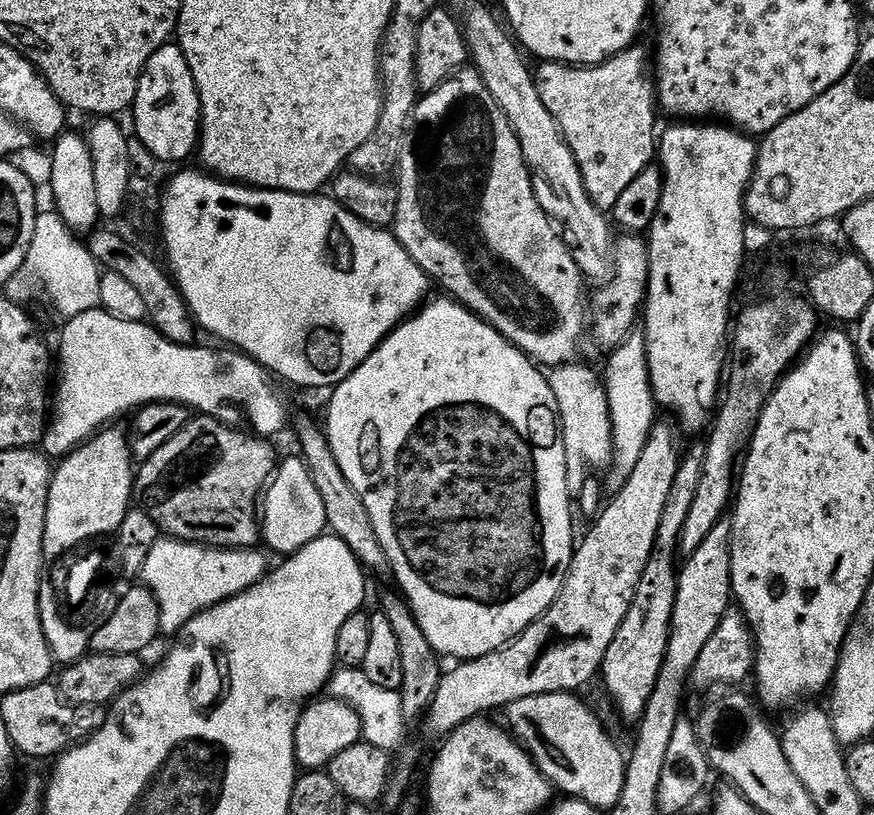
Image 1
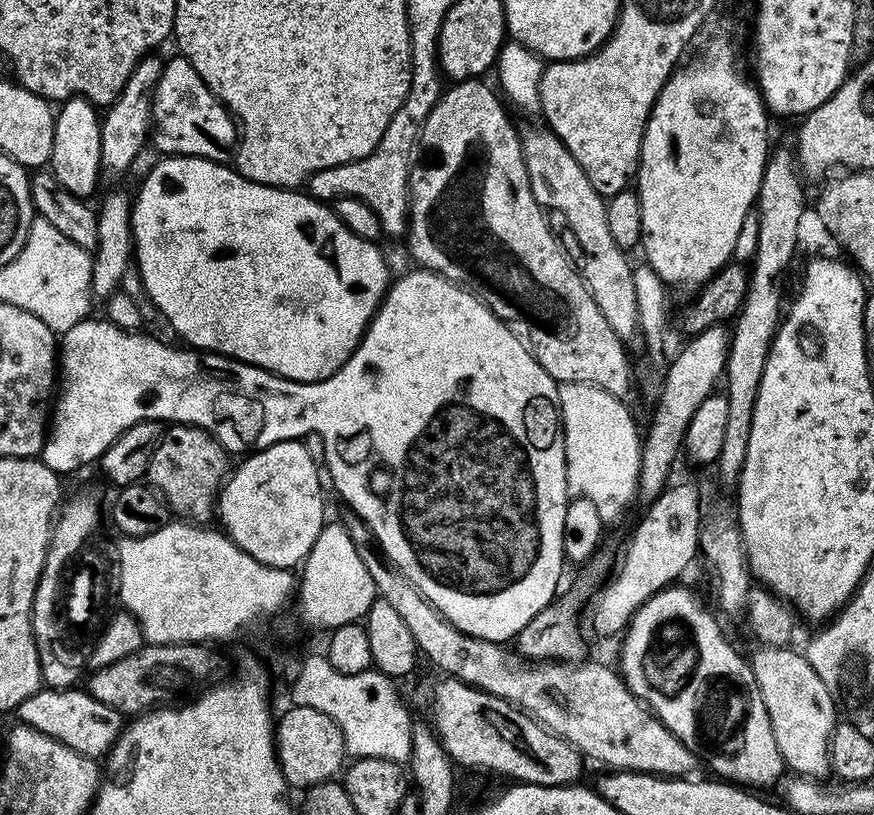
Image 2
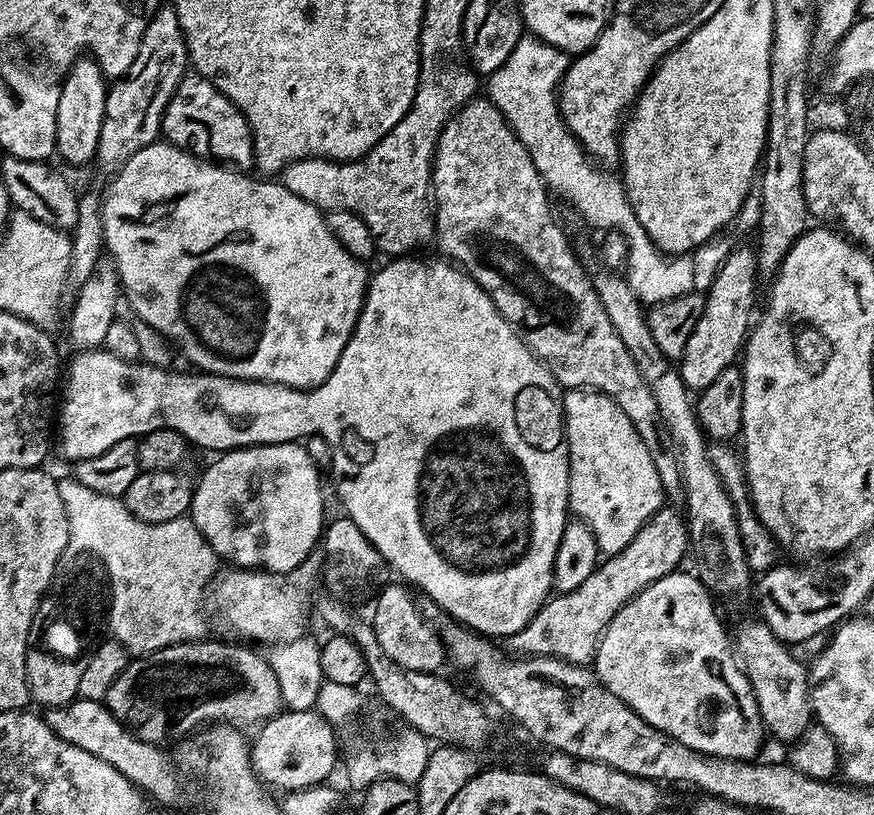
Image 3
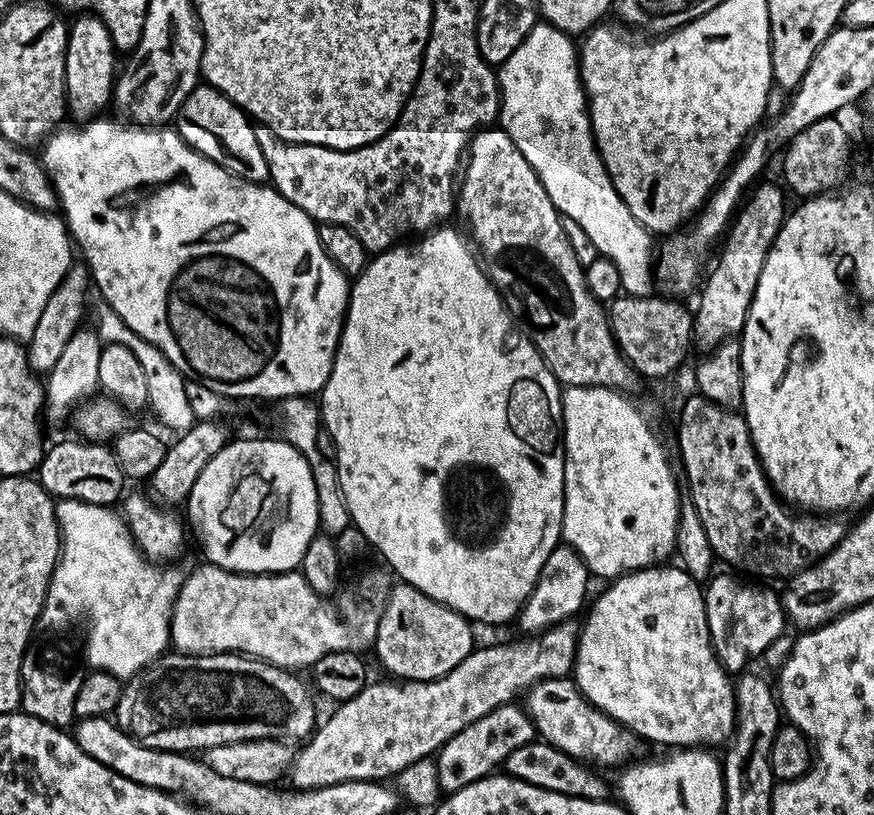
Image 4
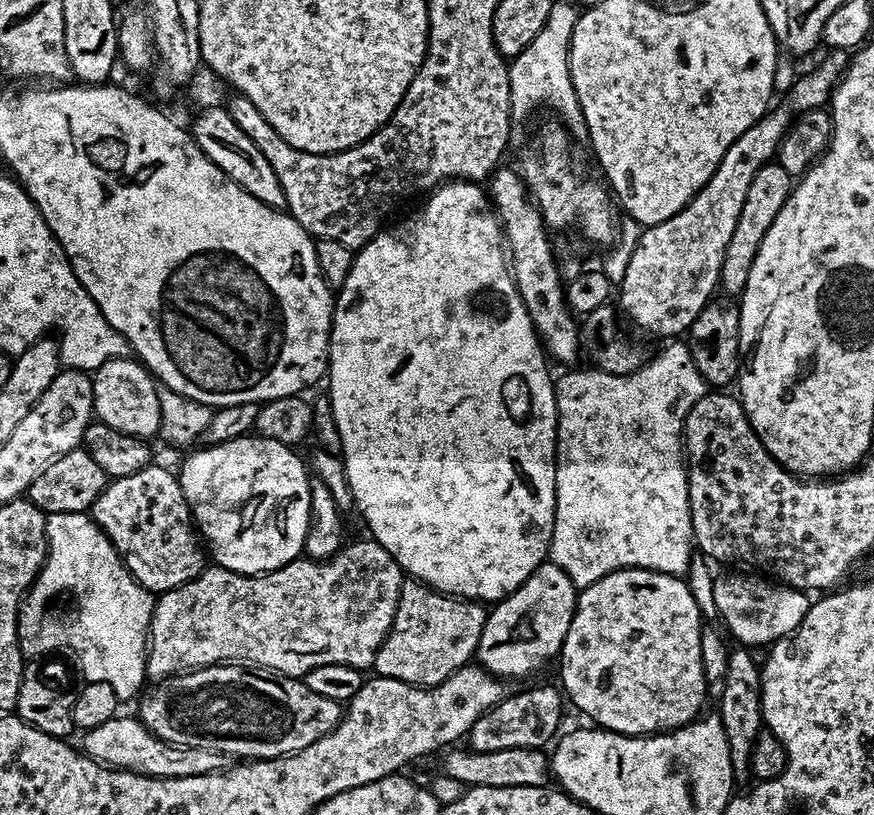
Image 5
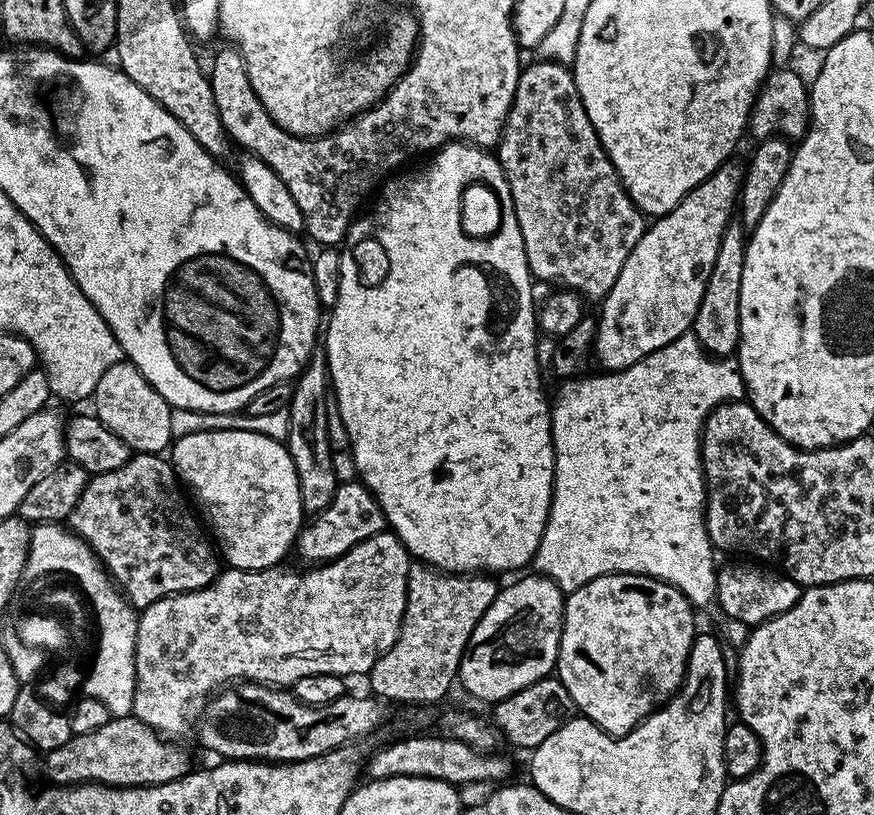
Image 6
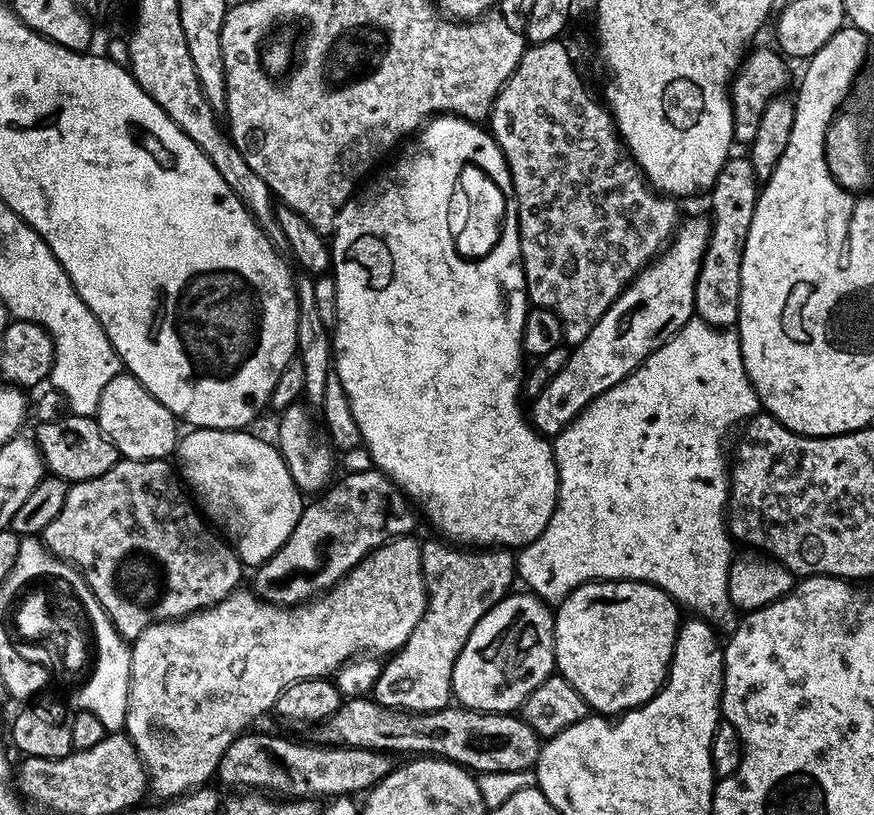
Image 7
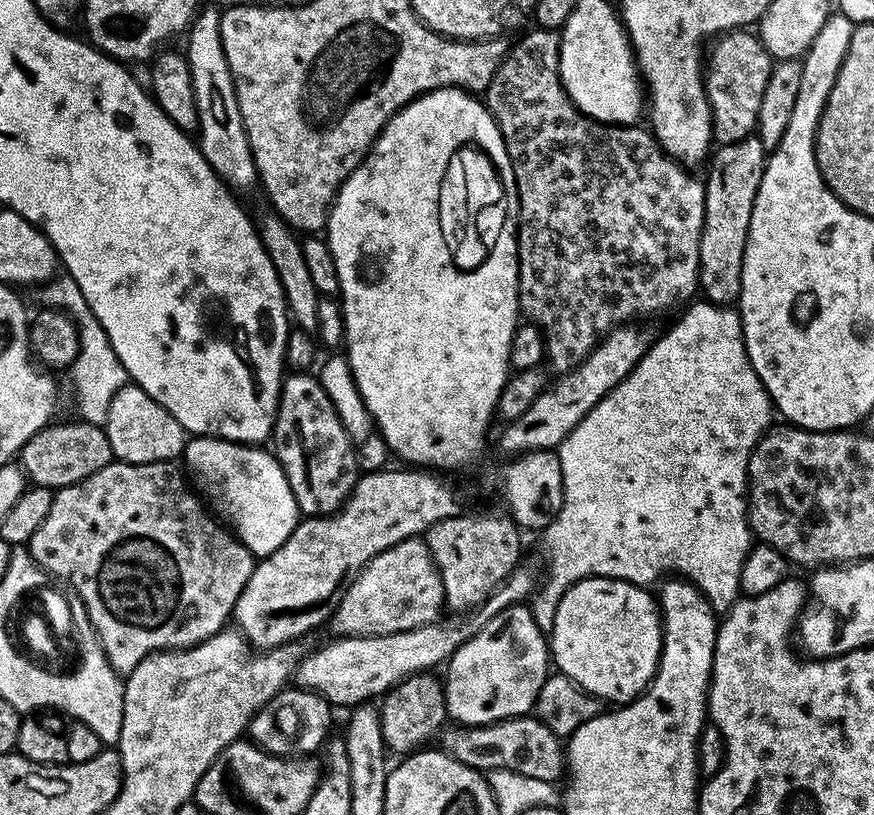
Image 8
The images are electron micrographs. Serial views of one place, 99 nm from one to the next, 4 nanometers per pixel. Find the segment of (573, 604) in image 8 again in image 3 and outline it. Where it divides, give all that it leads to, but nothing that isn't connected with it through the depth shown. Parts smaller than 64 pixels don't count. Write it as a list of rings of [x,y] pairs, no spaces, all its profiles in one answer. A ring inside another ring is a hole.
[[[677,570],[658,578],[650,586],[646,586],[638,593],[633,600],[626,602],[618,614],[606,626],[606,630],[600,636],[600,645],[596,648],[596,658],[594,661],[594,671],[602,686],[614,694],[614,698],[620,698],[634,710],[650,726],[662,730],[670,738],[682,742],[682,746],[690,746],[690,750],[698,750],[707,756],[717,756],[718,758],[730,758],[731,760],[751,760],[755,761],[761,755],[761,745],[766,740],[766,729],[764,721],[760,718],[758,702],[754,698],[754,690],[748,681],[748,675],[744,673],[743,667],[734,655],[733,645],[730,643],[730,632],[724,629],[724,624],[720,621],[720,616],[716,613],[716,608],[712,605],[713,593],[700,580],[699,575],[691,571]]]

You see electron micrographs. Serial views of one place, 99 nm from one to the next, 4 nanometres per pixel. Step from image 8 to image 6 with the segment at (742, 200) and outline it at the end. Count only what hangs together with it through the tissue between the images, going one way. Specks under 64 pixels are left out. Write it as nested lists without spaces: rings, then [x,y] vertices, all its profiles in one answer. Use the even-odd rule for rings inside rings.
[[[733,222],[726,226],[722,242],[718,246],[718,258],[714,258],[714,270],[706,282],[698,314],[694,314],[691,335],[698,338],[705,352],[717,358],[728,358],[740,347],[740,299],[742,298],[742,270],[746,262],[746,229]]]

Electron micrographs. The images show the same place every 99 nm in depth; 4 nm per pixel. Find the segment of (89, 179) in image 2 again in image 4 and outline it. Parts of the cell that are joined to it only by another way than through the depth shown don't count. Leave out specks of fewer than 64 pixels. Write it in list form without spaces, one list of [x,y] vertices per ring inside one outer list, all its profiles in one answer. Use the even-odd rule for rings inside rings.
[[[80,14],[75,17],[76,21],[71,21],[68,30],[68,45],[64,55],[64,94],[66,97],[66,108],[69,113],[77,116],[77,121],[87,122],[99,117],[100,112],[114,96],[114,81],[118,75],[118,53],[112,46],[112,39],[106,30],[106,26],[99,18],[91,14]]]

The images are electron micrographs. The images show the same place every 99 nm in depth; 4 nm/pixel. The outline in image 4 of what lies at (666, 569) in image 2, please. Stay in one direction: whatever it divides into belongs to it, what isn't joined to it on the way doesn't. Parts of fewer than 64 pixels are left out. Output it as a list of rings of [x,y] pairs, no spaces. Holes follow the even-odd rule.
[[[556,624],[543,632],[525,635],[520,638],[524,640],[516,640],[513,644],[492,644],[489,648],[473,647],[470,655],[462,658],[462,662],[458,662],[454,670],[450,670],[437,680],[388,682],[392,684],[369,682],[354,698],[337,703],[333,707],[336,709],[329,714],[328,721],[325,724],[323,721],[312,735],[307,737],[303,745],[305,748],[293,755],[290,769],[291,787],[303,790],[325,788],[351,780],[384,782],[389,778],[395,778],[412,763],[439,752],[446,741],[458,734],[458,730],[470,726],[470,722],[490,714],[498,706],[513,703],[519,692],[520,695],[527,693],[538,681],[571,677],[576,663],[578,639],[578,628],[574,624]]]

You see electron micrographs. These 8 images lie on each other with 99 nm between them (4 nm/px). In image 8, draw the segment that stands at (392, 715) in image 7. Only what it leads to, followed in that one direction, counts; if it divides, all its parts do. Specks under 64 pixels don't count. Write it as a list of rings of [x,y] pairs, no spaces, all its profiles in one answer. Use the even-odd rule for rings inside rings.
[[[527,714],[523,716],[517,716],[515,718],[506,718],[505,720],[499,720],[491,724],[485,724],[482,726],[456,726],[453,727],[454,730],[447,729],[444,733],[444,744],[443,747],[447,750],[449,755],[455,757],[456,760],[462,762],[464,765],[468,765],[471,768],[479,772],[489,772],[489,771],[509,771],[514,773],[521,773],[524,777],[538,778],[539,781],[546,781],[548,783],[557,783],[557,779],[560,779],[565,775],[566,772],[566,750],[561,740],[561,737],[556,736],[552,730],[545,723],[542,723],[535,716]]]

